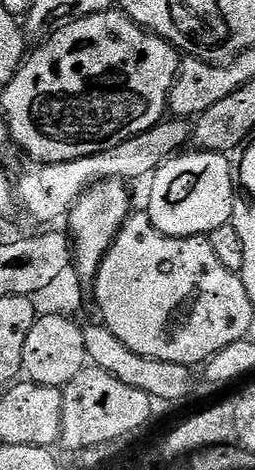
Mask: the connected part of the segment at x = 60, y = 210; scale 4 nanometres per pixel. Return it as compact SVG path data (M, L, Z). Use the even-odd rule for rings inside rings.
M163 120L157 122L152 128L140 132L136 136L132 136L120 144L116 144L116 148L108 148L99 154L84 156L83 158L68 160L67 162L48 162L35 165L33 167L35 170L30 170L22 179L17 179L17 201L20 203L21 209L23 206L23 208L26 209L38 222L54 222L60 217L63 219L69 213L70 205L92 184L102 182L105 178L121 178L123 180L131 180L130 178L143 178L143 180L149 179L155 170L159 170L159 168L166 163L168 158L175 157L175 155L185 147L182 145L184 145L185 142L189 143L191 138L192 126L189 121Z

